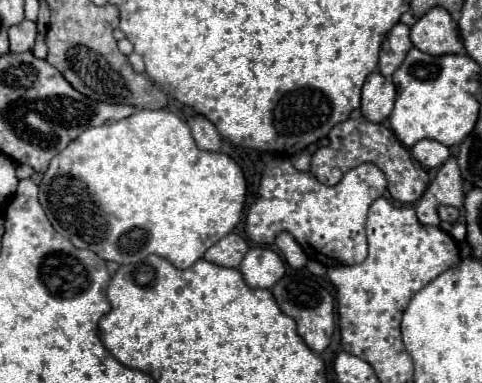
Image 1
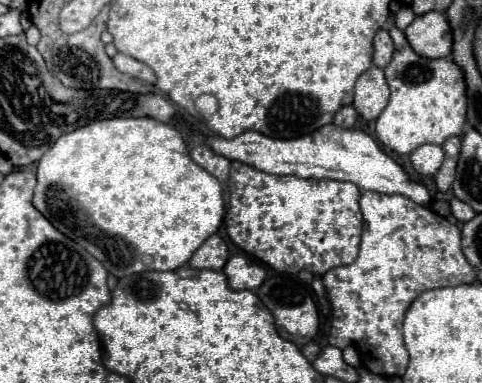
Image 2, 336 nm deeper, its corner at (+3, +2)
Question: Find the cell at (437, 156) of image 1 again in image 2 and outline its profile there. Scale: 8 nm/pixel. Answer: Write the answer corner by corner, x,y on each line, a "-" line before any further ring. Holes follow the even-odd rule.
422,145
410,155
410,161
418,173
434,175
444,161
444,151
440,145

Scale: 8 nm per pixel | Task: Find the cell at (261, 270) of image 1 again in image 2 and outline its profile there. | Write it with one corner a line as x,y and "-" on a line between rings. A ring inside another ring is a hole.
234,255
224,265
224,273
228,277
228,285
232,289
250,289
256,291
266,277
264,267
248,255

